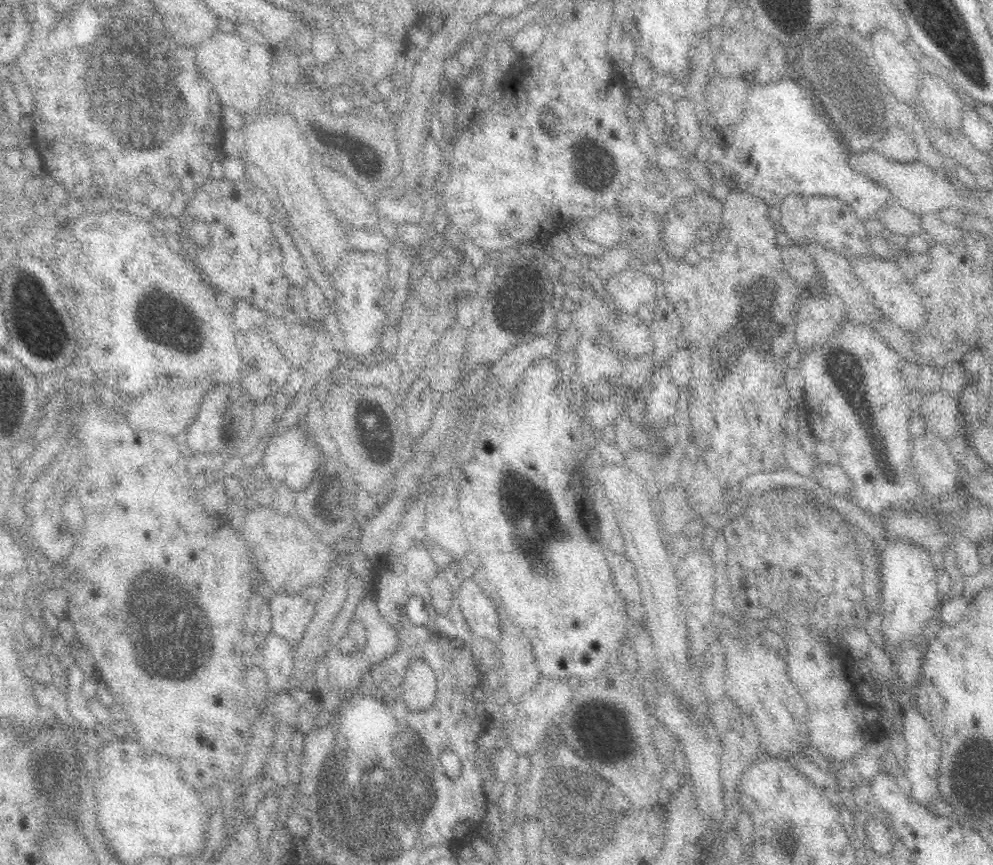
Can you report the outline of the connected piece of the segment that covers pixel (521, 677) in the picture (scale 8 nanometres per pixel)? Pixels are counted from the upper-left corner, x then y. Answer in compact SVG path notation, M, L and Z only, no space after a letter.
M510 628L502 634L498 650L500 660L508 670L506 686L510 692L510 700L517 704L522 693L529 691L538 682L538 673L532 660L532 648L520 630Z

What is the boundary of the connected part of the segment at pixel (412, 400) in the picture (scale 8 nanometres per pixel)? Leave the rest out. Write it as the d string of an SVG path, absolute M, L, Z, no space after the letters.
M414 380L414 384L410 384L410 392L406 396L406 412L410 434L418 438L430 426L432 418L432 392L426 380Z

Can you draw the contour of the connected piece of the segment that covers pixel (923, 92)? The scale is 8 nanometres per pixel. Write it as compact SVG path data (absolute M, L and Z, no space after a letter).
M934 73L922 74L918 78L918 96L937 126L959 129L962 100L944 78Z

